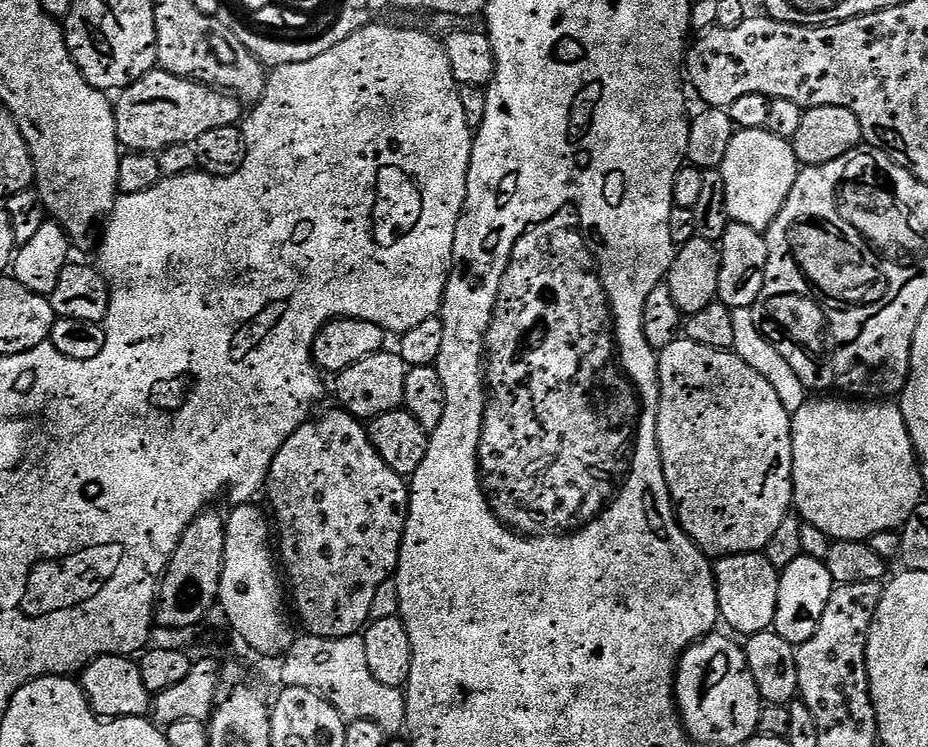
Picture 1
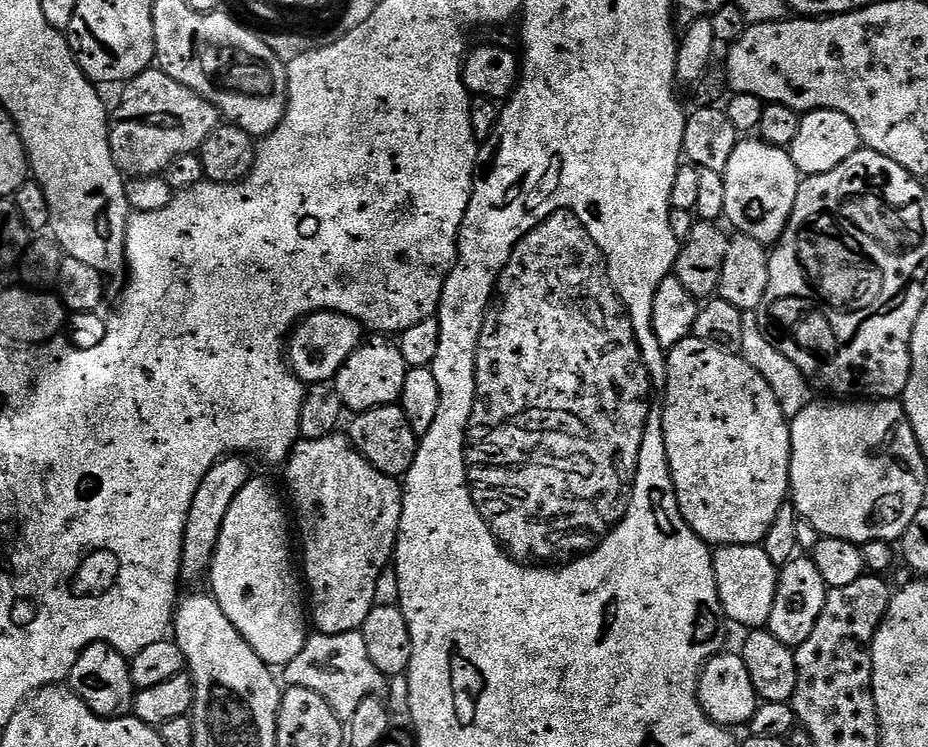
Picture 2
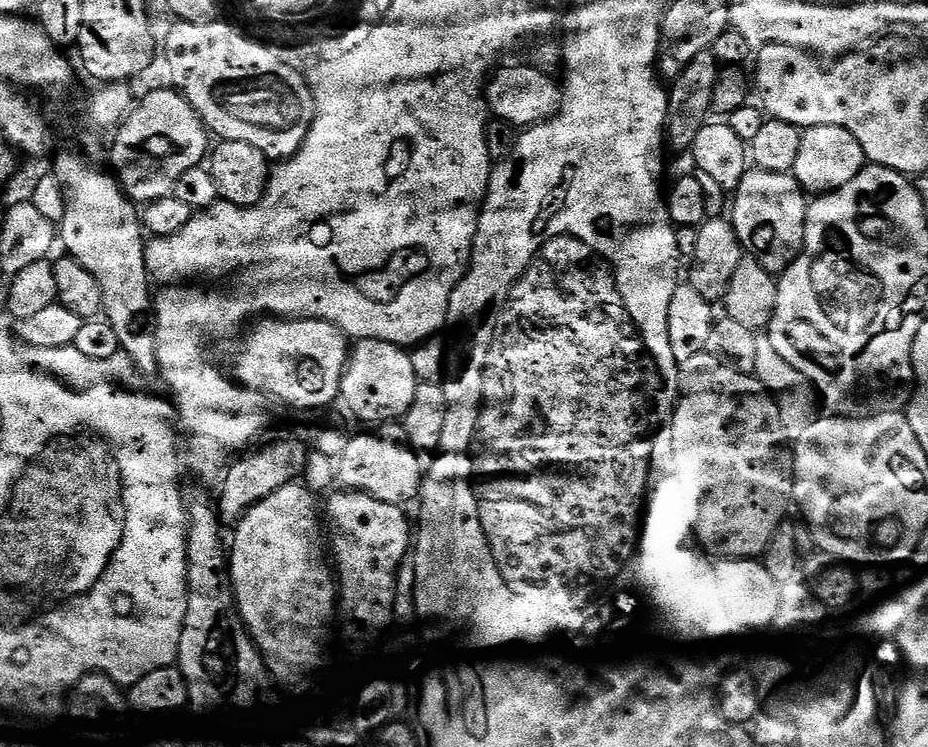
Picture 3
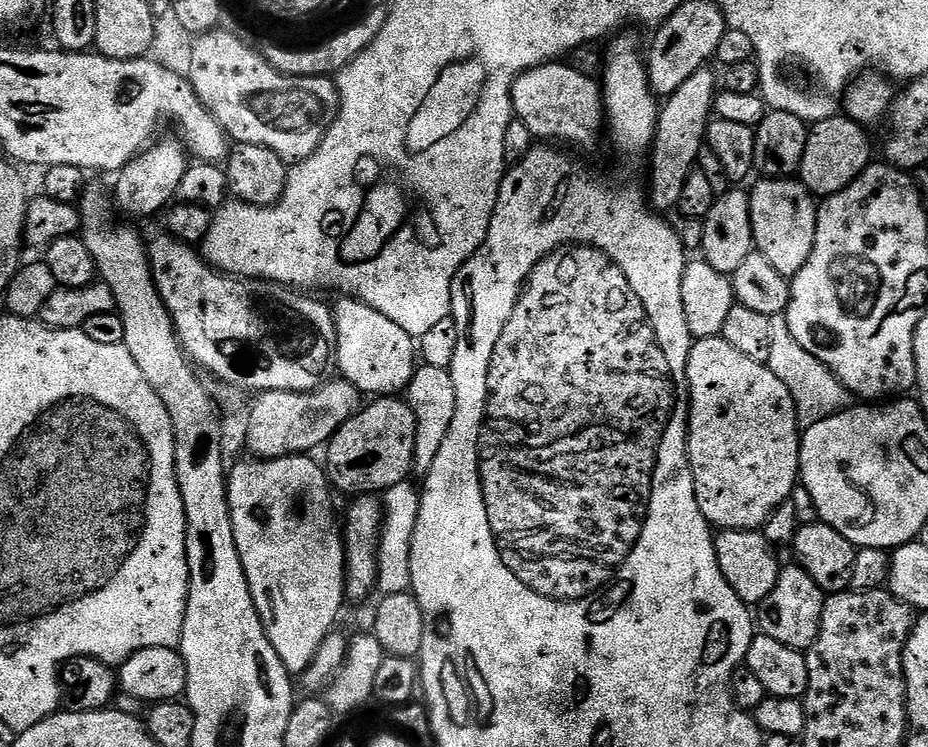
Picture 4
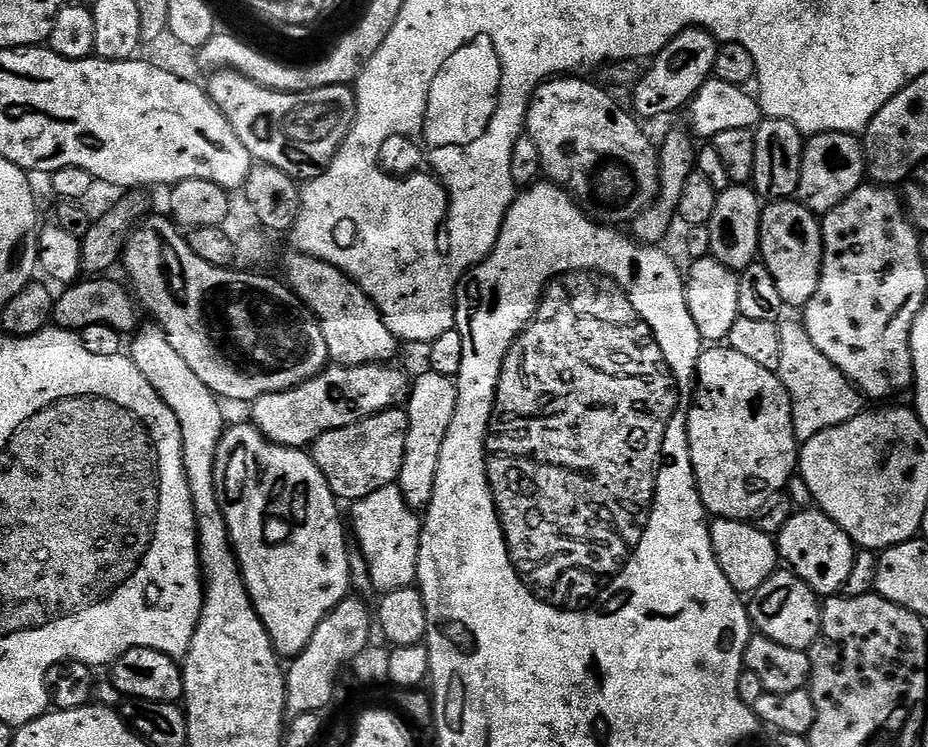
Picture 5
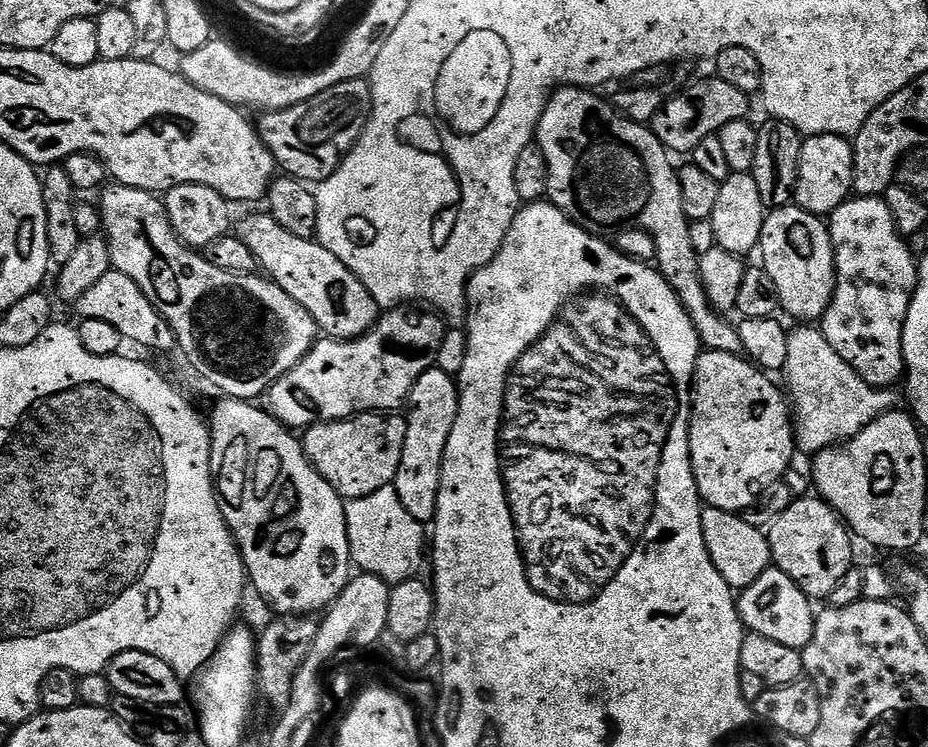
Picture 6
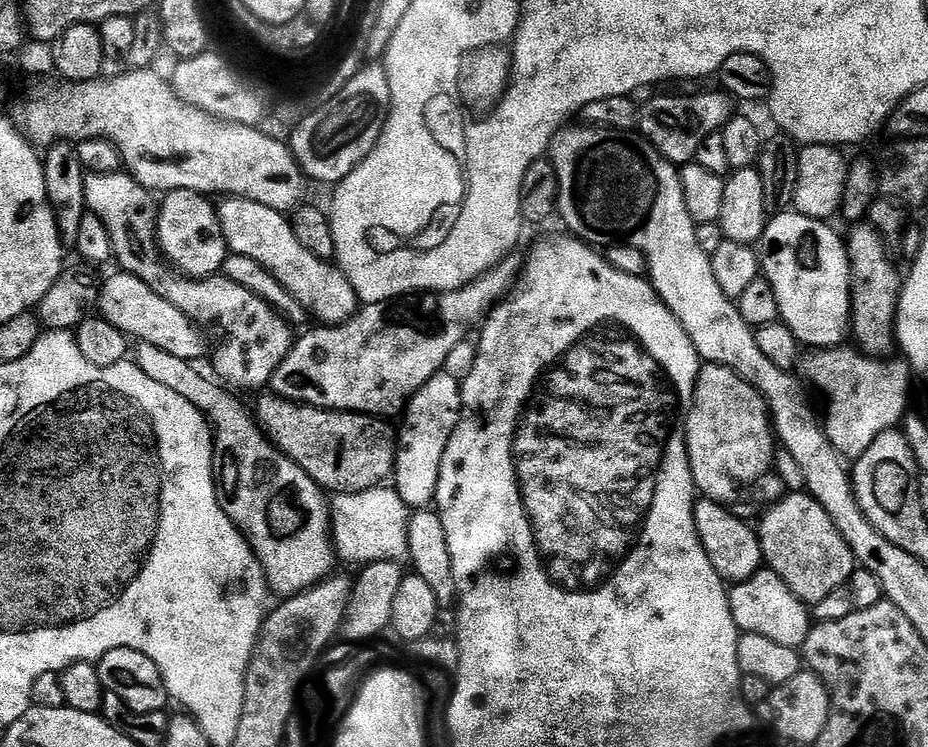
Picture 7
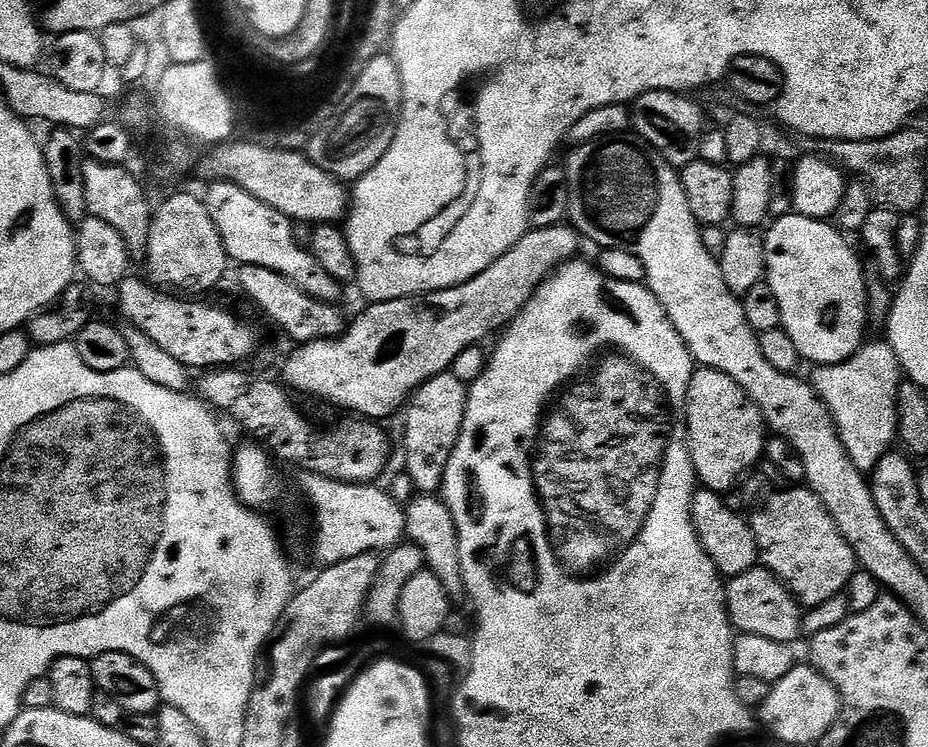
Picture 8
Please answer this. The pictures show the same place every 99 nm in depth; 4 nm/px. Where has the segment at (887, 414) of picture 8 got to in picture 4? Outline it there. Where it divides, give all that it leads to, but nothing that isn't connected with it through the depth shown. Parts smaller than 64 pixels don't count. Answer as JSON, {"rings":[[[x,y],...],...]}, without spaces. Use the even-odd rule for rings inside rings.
{"rings":[[[787,315],[773,316],[770,331],[770,358],[767,365],[771,368],[772,373],[788,387],[797,413],[804,415],[805,412],[806,415],[812,416],[808,418],[823,418],[841,411],[845,407],[844,388],[836,380],[835,374],[821,360],[814,358],[814,354],[802,350],[802,346],[798,346],[798,342],[794,342],[794,338],[788,330]]]}

